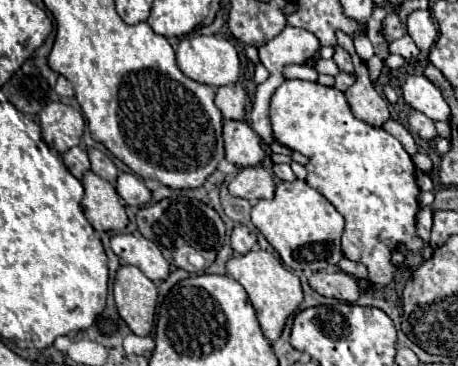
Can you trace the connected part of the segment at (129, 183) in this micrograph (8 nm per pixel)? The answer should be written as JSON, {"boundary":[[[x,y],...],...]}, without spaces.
{"boundary":[[[121,173],[117,177],[117,193],[123,197],[127,205],[137,205],[143,207],[151,201],[151,193],[145,187],[143,179],[133,175],[133,173]]]}

